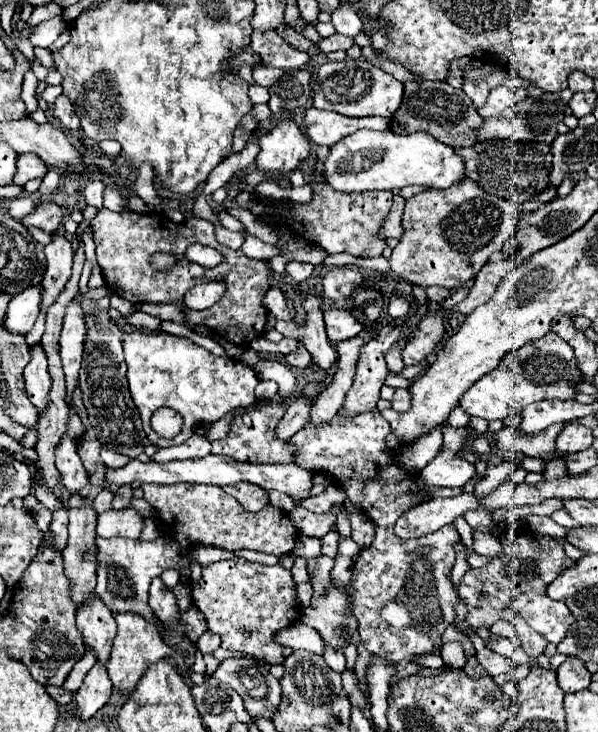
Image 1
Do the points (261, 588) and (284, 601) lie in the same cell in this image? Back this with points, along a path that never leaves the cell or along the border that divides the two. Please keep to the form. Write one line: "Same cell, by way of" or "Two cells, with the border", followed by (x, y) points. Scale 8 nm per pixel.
Same cell, by way of (272, 590)

